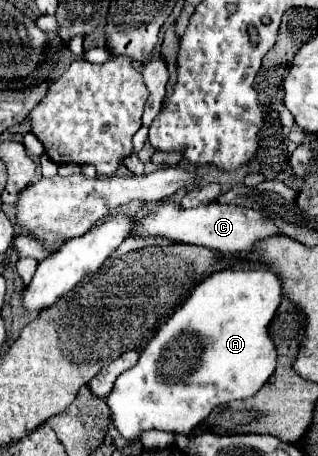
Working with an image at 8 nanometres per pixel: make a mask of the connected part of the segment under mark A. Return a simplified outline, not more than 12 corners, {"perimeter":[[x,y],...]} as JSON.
{"perimeter":[[274,271],[200,281],[106,397],[188,435],[276,369]]}

